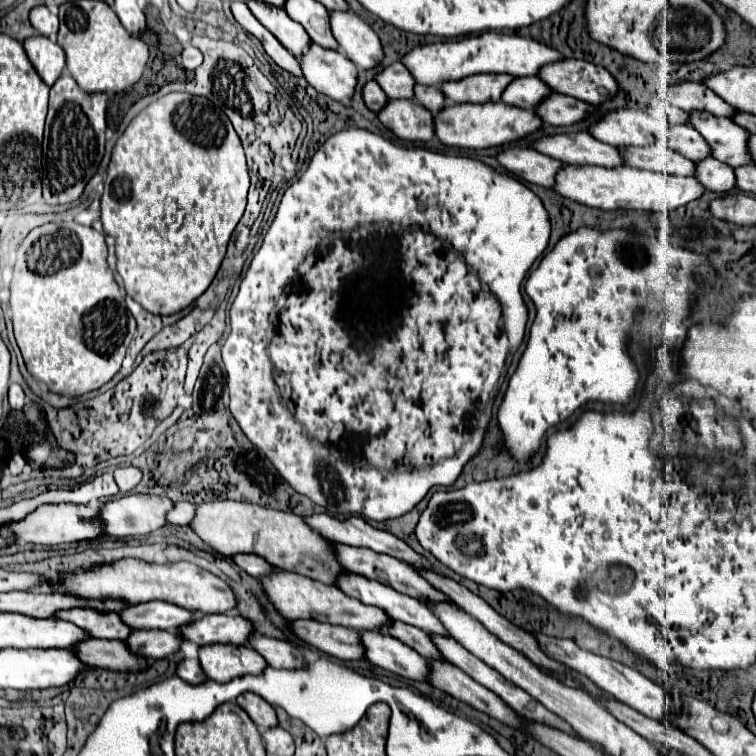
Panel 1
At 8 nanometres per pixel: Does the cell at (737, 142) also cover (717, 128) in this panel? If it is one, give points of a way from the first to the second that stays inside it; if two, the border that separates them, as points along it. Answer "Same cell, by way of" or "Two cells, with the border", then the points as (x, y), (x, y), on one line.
Same cell, by way of (727, 135)

